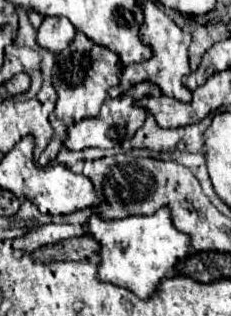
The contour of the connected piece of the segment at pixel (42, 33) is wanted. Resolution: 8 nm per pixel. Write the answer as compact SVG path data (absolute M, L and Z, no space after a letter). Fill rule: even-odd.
M45 17L41 27L37 29L37 45L51 53L59 53L65 47L69 47L73 37L75 27L71 25L69 19L63 17Z

